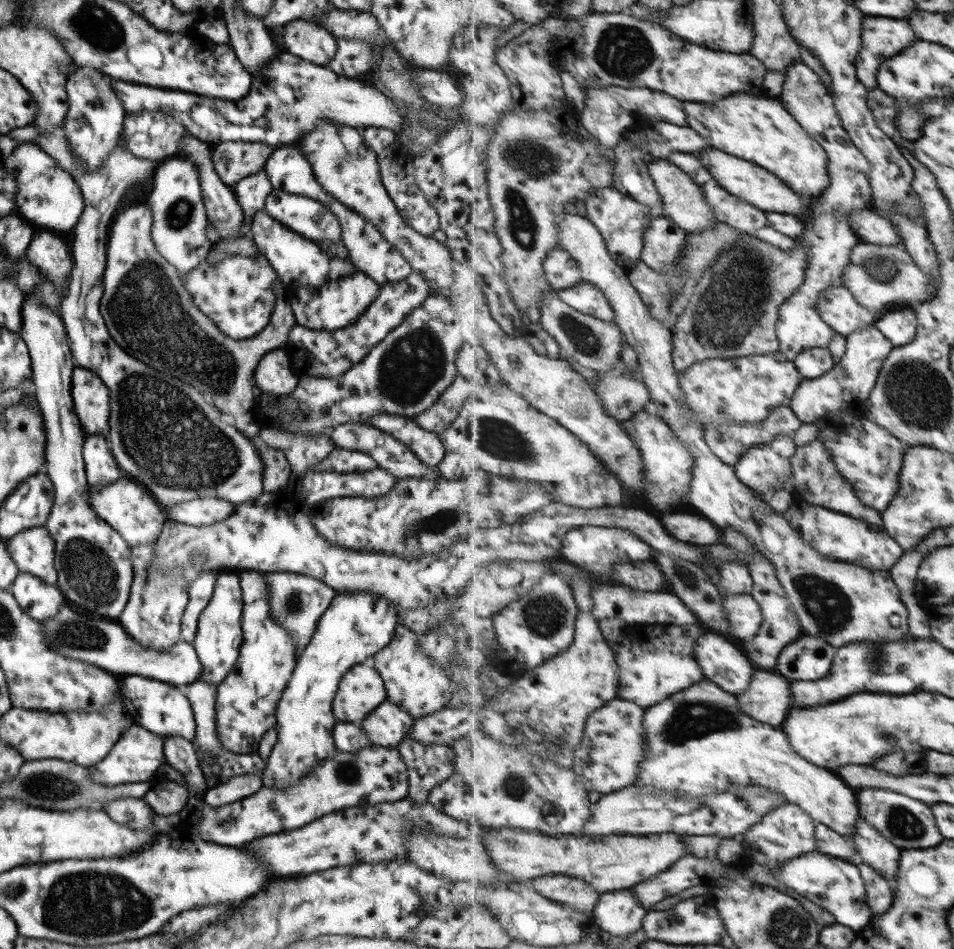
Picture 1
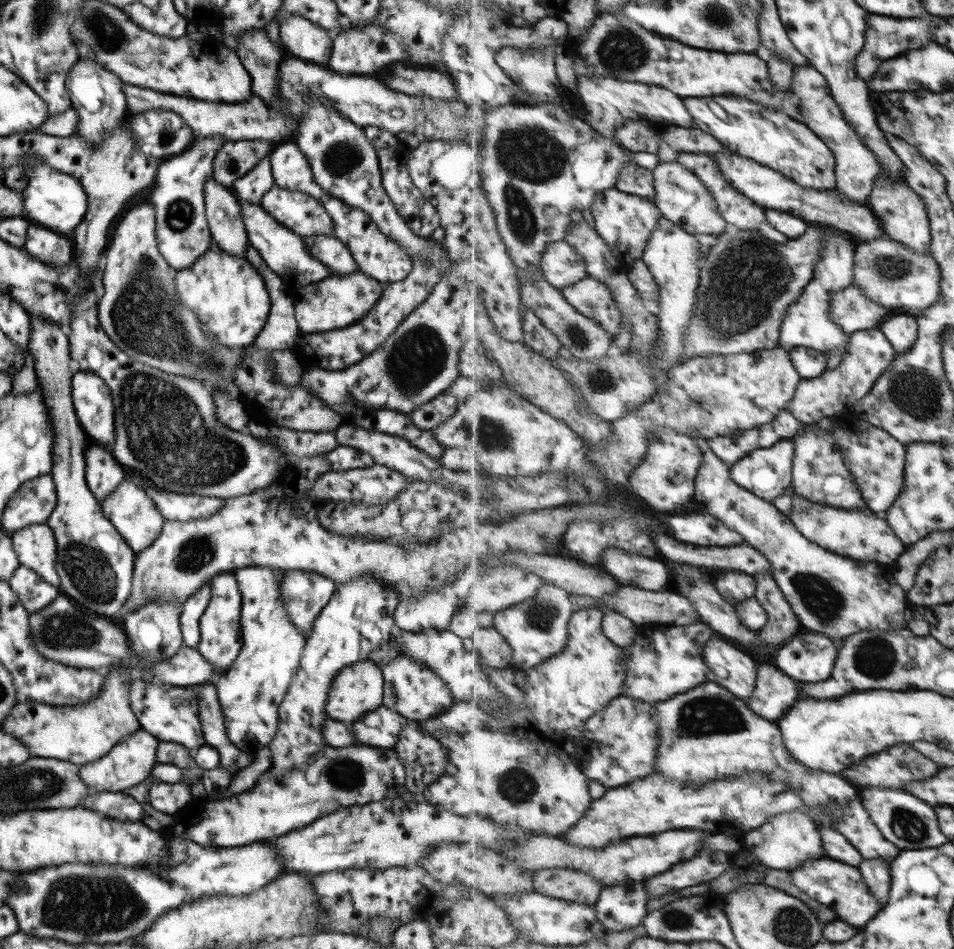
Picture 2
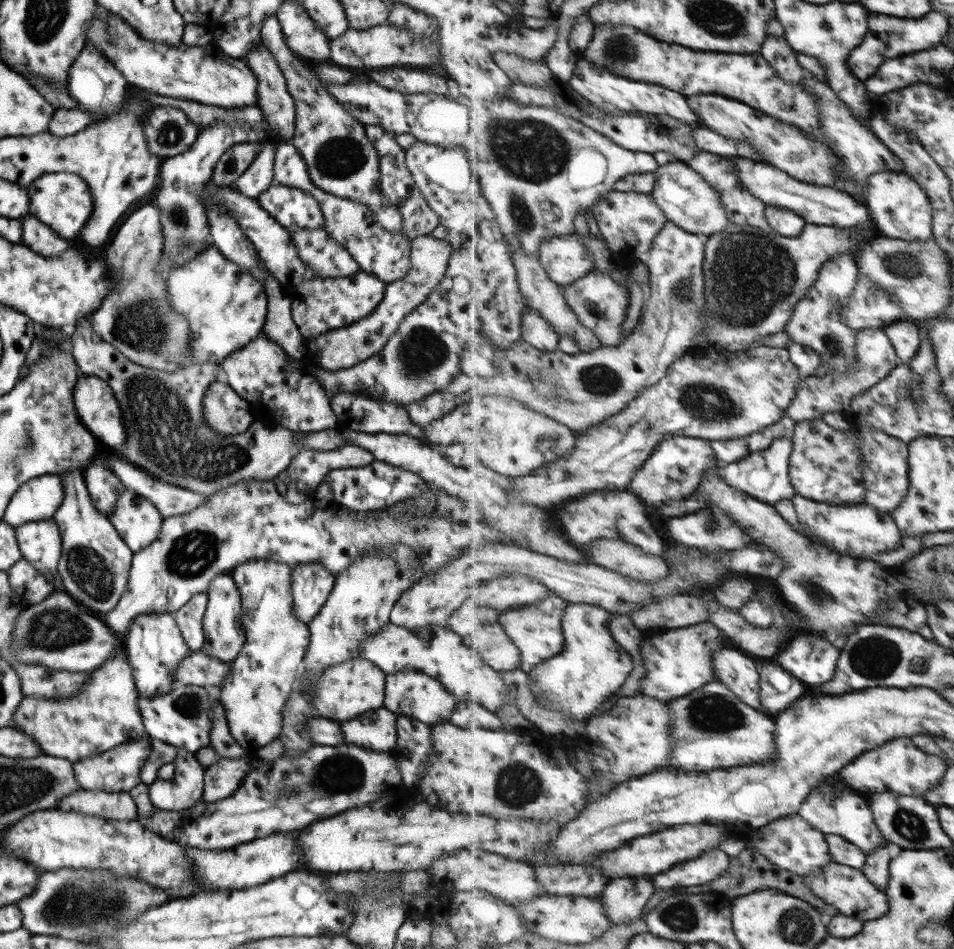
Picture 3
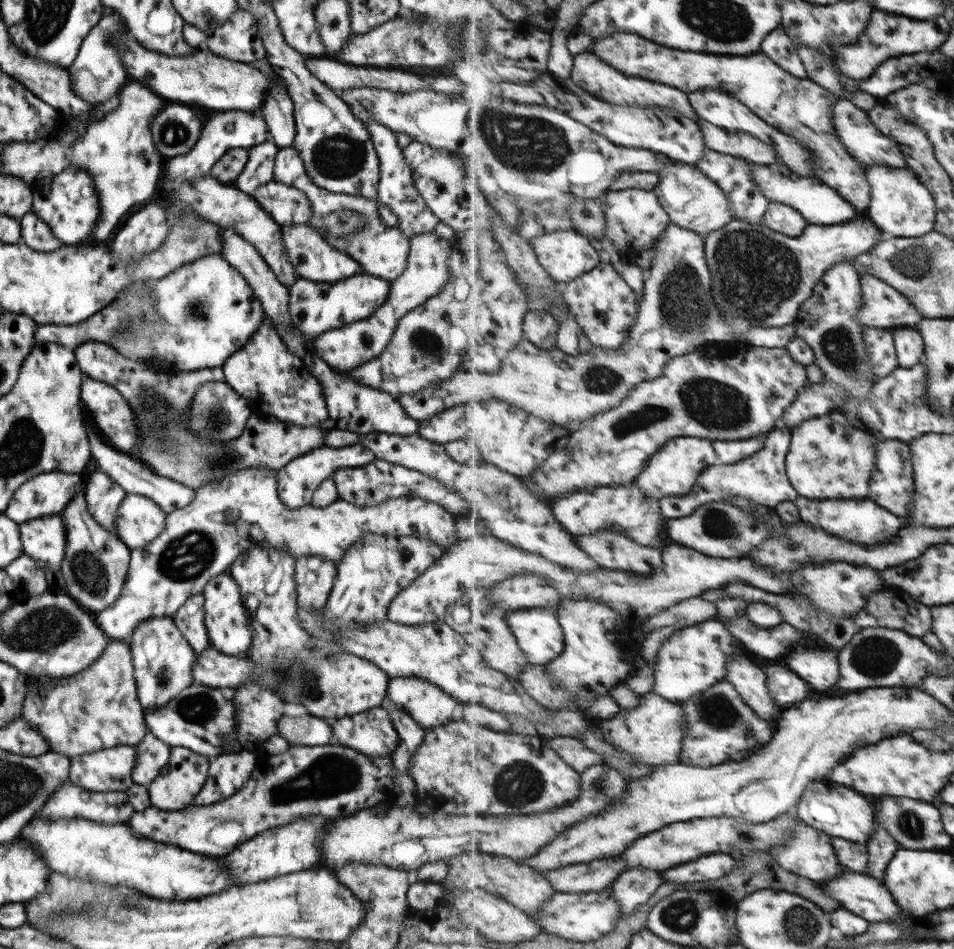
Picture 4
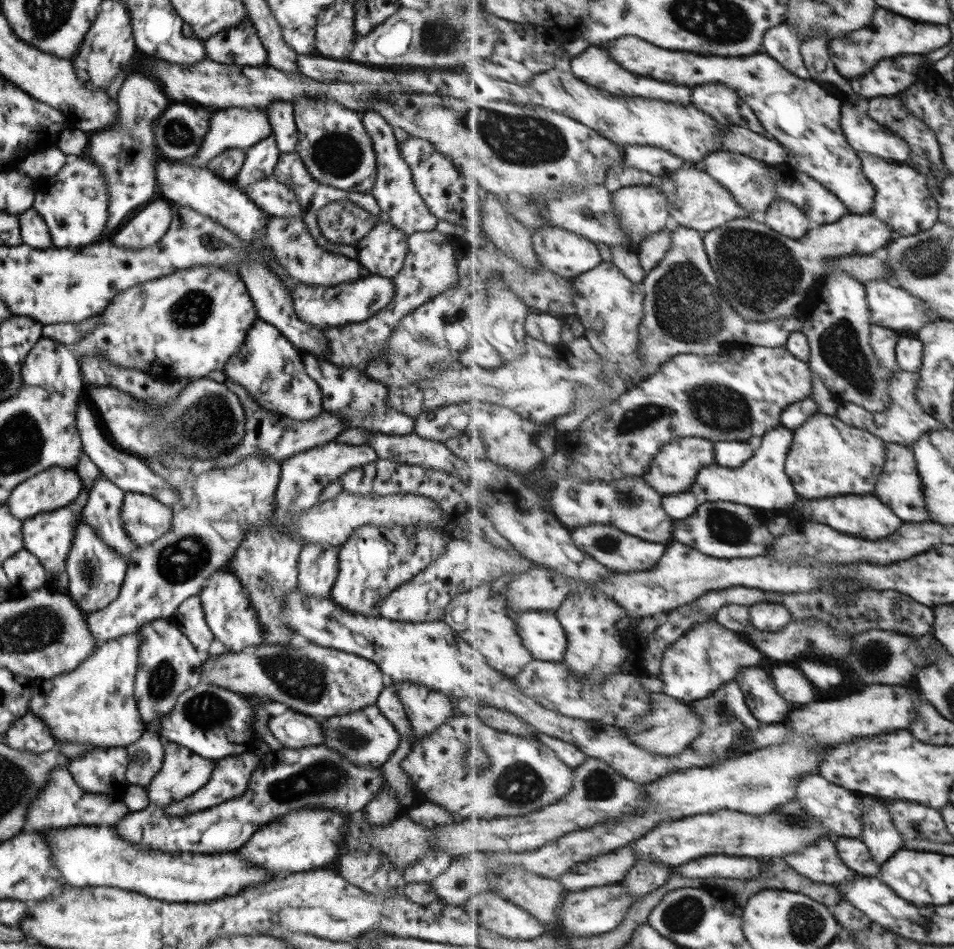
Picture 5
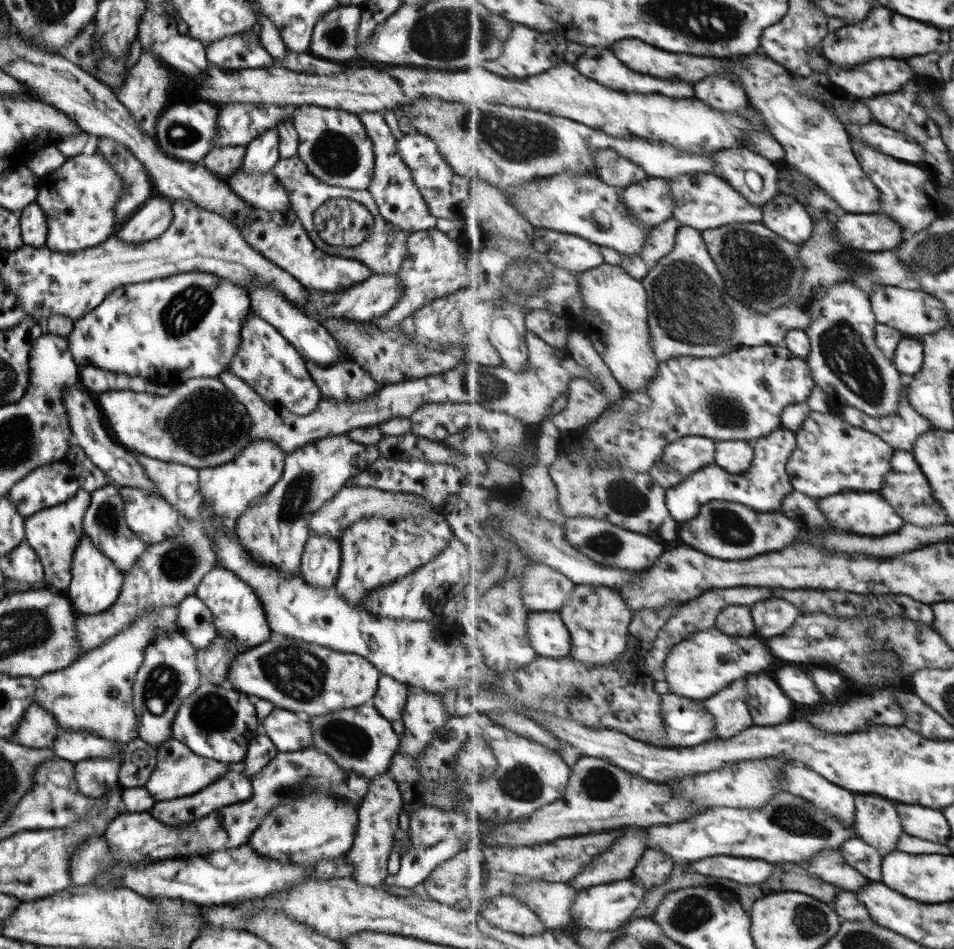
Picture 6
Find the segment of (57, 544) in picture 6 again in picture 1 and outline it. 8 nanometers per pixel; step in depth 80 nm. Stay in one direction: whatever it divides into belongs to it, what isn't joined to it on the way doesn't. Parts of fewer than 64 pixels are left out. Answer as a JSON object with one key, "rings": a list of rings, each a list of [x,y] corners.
{"rings":[[[43,526],[26,528],[6,541],[6,549],[18,572],[25,572],[55,585],[54,544]]]}

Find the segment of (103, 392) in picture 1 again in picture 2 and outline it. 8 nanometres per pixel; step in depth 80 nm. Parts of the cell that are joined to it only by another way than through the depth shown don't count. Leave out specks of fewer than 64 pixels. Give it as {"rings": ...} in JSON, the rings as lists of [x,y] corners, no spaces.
{"rings":[[[77,371],[70,378],[73,410],[84,434],[106,447],[114,439],[113,404],[106,384],[90,372]]]}

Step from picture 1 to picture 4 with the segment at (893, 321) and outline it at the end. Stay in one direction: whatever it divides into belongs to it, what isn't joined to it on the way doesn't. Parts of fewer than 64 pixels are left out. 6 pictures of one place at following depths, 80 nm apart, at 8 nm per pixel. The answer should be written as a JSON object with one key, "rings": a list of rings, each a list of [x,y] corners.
{"rings":[[[895,328],[896,351],[900,359],[900,368],[919,364],[926,356],[926,346],[921,332],[914,328]]]}

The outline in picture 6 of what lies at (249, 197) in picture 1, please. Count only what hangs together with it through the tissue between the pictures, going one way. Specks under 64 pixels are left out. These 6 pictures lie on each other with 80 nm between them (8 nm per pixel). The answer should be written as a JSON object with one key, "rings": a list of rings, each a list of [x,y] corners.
{"rings":[[[271,128],[244,146],[244,157],[240,170],[267,172],[278,159],[277,131]]]}

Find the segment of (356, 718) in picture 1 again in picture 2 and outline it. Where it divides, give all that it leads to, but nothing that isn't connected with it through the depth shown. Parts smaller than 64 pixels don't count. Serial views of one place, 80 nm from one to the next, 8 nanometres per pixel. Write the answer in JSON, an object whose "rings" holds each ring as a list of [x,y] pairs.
{"rings":[[[367,659],[354,662],[342,668],[334,676],[324,702],[325,712],[328,714],[329,719],[351,724],[369,711],[375,710],[382,705],[382,690],[380,667]]]}

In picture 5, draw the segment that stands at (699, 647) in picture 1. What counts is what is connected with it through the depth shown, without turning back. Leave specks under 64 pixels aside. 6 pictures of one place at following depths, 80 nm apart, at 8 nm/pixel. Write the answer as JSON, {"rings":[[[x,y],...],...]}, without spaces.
{"rings":[[[759,667],[741,669],[735,681],[740,683],[749,708],[762,724],[772,725],[787,720],[793,704],[780,695],[765,670]]]}

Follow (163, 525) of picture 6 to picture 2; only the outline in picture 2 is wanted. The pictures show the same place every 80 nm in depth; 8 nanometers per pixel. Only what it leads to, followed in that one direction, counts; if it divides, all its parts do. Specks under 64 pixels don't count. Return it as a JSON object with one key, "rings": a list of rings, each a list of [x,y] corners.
{"rings":[[[122,479],[118,487],[100,502],[100,511],[135,554],[147,548],[153,540],[157,539],[165,520],[149,495],[145,494],[145,491],[133,481],[125,479]]]}

